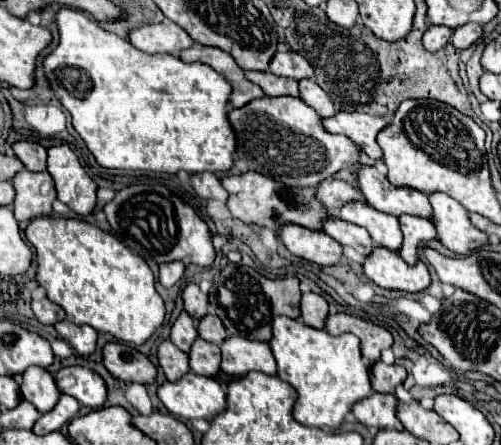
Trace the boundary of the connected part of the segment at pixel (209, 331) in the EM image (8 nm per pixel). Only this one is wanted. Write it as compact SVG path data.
M205 315L199 321L197 331L199 331L201 339L205 339L209 343L215 343L215 345L221 345L227 339L227 331L225 331L223 323L217 319L217 315Z

